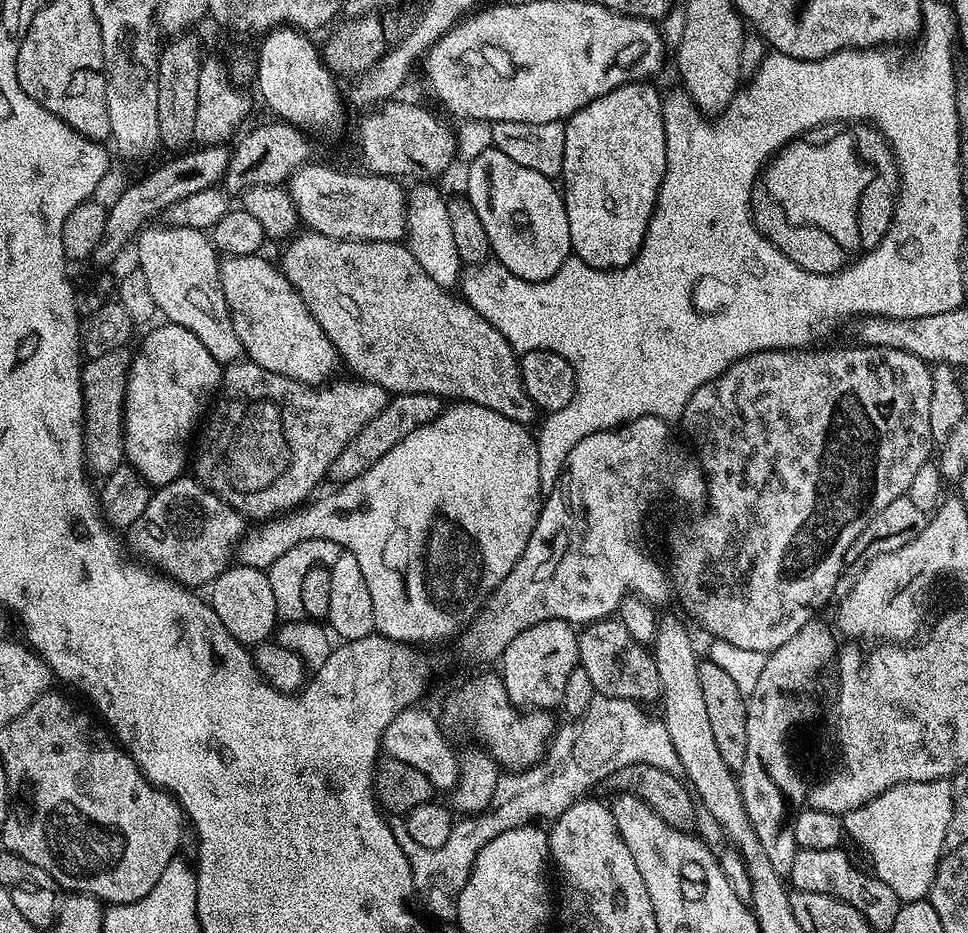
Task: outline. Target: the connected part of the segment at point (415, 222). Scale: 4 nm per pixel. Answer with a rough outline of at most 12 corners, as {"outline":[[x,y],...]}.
{"outline":[[432,182],[407,189],[406,243],[438,286],[462,261],[448,200]]}

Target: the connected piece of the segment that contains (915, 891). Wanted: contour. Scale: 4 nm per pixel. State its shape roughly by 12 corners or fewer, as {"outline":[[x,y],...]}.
{"outline":[[947,779],[899,784],[844,830],[902,902],[945,855]]}

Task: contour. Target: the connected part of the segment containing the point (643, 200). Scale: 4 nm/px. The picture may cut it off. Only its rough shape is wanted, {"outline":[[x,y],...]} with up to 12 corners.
{"outline":[[661,93],[594,98],[564,124],[575,259],[635,260],[666,174]]}

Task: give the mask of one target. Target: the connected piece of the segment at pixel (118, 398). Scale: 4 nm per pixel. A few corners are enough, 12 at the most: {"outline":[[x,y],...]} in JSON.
{"outline":[[127,347],[88,360],[84,462],[93,477],[125,463]]}

